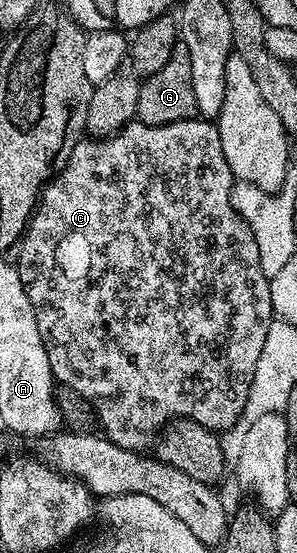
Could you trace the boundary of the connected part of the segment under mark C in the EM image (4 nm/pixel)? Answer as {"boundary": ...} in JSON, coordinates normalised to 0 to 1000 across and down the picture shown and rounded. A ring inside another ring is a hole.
{"boundary":[[[670,210],[542,228],[448,217],[360,250],[293,255],[226,273],[229,295],[205,304],[202,316],[195,307],[152,335],[121,385],[61,439],[67,505],[128,579],[128,600],[168,651],[178,685],[199,696],[263,709],[273,720],[293,720],[323,741],[323,761],[347,790],[428,814],[495,816],[529,797],[532,781],[582,759],[609,756],[636,756],[717,781],[768,778],[795,761],[811,761],[855,687],[855,665],[869,665],[899,593],[919,582],[923,570],[912,514],[869,477],[869,441],[855,441],[855,420],[781,374],[788,324],[774,297],[761,297],[761,282],[747,275],[741,230],[724,219]]]}

